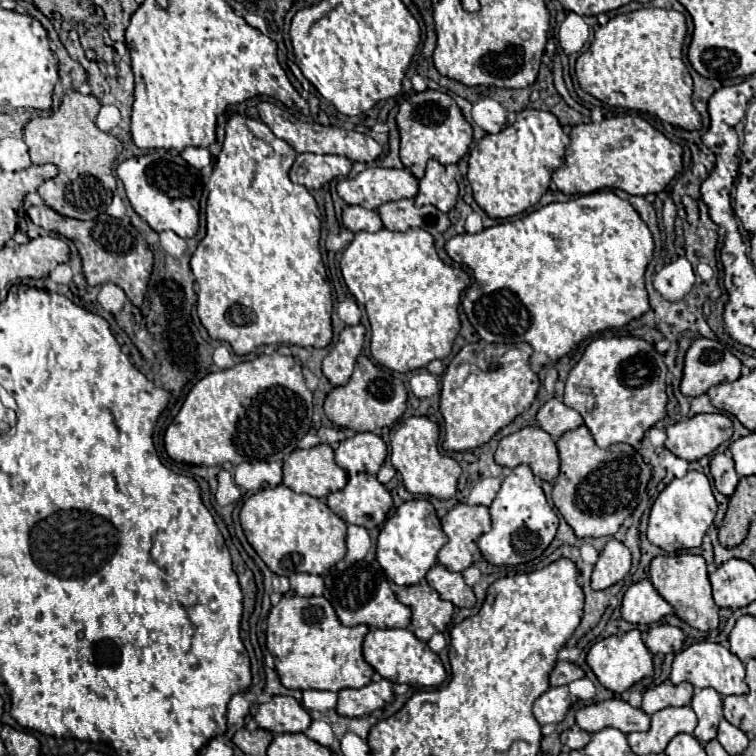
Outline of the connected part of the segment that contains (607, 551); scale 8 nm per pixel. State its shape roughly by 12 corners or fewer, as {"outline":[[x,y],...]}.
{"outline":[[609,540],[591,574],[591,588],[605,590],[631,568],[631,552]]}

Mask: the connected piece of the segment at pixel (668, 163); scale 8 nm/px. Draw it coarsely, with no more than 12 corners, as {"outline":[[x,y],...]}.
{"outline":[[639,116],[571,130],[567,196],[657,194],[681,146]]}

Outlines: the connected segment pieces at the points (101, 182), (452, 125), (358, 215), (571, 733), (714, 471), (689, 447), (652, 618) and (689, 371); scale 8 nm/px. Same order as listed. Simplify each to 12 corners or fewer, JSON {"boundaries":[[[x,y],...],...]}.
{"boundaries":[[[77,90],[31,118],[33,164],[59,170],[37,192],[77,220],[115,192],[119,138],[97,128],[101,104]],[[445,92],[399,104],[401,162],[417,180],[429,158],[457,164],[471,124]],[[343,208],[343,226],[351,232],[383,228],[375,210]],[[579,726],[561,732],[561,742],[571,750],[585,748],[591,734]],[[727,452],[711,458],[715,488],[731,496],[739,474]],[[695,414],[667,426],[665,448],[691,462],[733,434],[729,416]],[[649,578],[631,584],[621,616],[635,626],[653,624],[673,606]],[[697,338],[685,354],[681,392],[691,398],[739,378],[741,360]]]}

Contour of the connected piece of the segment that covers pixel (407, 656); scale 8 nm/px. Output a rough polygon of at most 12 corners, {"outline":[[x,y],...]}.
{"outline":[[371,630],[365,660],[385,680],[439,686],[445,668],[409,630]]}

